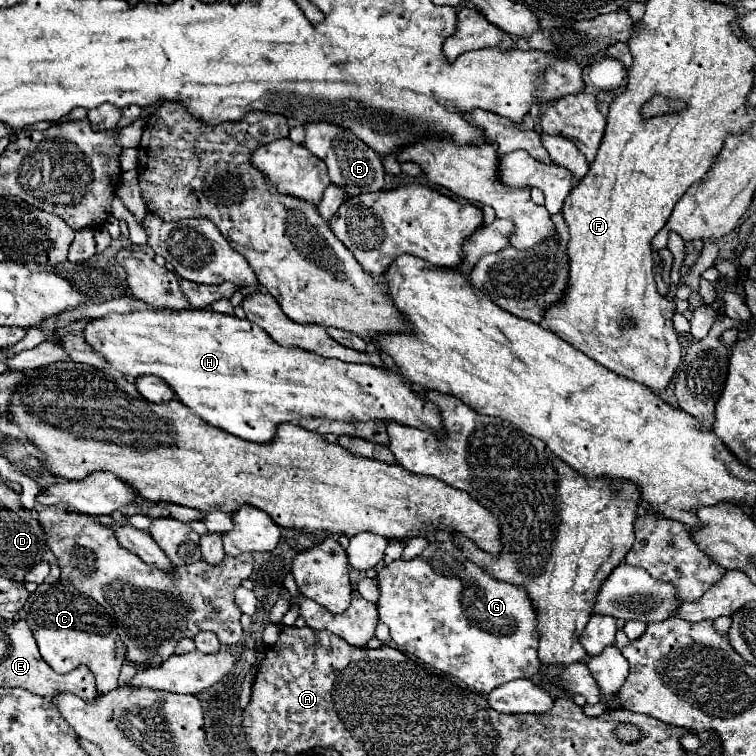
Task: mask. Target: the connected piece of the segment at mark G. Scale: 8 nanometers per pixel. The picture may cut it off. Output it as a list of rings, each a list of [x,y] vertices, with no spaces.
[[[447,539],[445,543],[429,543],[427,549],[413,561],[393,561],[377,575],[379,581],[379,619],[389,627],[391,639],[399,649],[421,661],[433,665],[439,671],[451,673],[473,687],[477,693],[487,695],[497,685],[513,679],[531,679],[539,673],[541,663],[537,657],[539,631],[535,627],[537,613],[523,587],[499,581],[491,577],[477,563],[469,561],[463,551]]]

